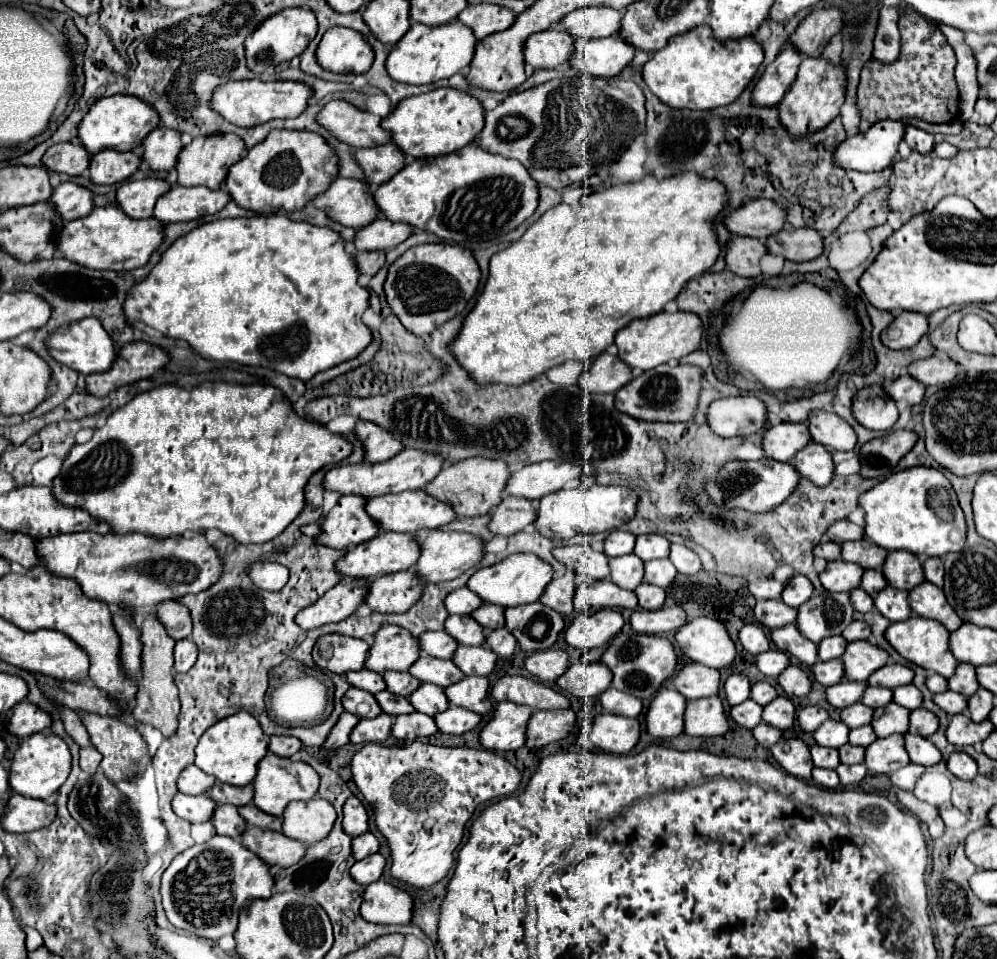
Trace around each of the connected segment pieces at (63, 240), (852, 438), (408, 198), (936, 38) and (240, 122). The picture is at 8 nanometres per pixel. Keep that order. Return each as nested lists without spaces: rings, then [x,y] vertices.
[[[96,207],[92,215],[74,219],[62,225],[56,245],[58,251],[80,263],[88,269],[110,269],[110,271],[132,271],[144,267],[152,253],[164,243],[164,223],[156,217],[148,219],[132,219],[120,207]]]
[[[820,409],[810,415],[810,435],[812,441],[826,445],[834,451],[852,451],[856,447],[858,435],[842,417],[832,411]]]
[[[470,143],[452,155],[412,159],[398,175],[374,191],[374,201],[390,221],[410,223],[414,229],[424,229],[448,243],[478,243],[482,239],[496,239],[522,221],[526,221],[538,207],[540,185],[528,175],[526,167],[516,161],[496,153],[484,151],[480,145]]]
[[[908,11],[900,19],[900,35],[902,35],[902,51],[900,57],[892,63],[880,63],[874,57],[866,61],[860,73],[858,83],[858,109],[862,113],[860,131],[868,131],[876,121],[882,119],[904,119],[904,117],[918,117],[928,123],[950,123],[960,117],[960,91],[954,79],[956,69],[956,53],[950,47],[948,39],[942,35],[942,31],[936,27],[936,23],[924,19],[922,15],[916,15],[914,11]]]
[[[244,79],[244,81],[224,83],[220,89],[216,89],[216,95],[212,97],[212,109],[238,127],[254,127],[270,119],[298,117],[300,113],[306,111],[306,105],[312,97],[314,97],[314,89],[302,81]]]

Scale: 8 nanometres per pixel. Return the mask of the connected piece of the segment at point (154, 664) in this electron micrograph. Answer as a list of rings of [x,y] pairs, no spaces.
[[[148,613],[144,623],[142,623],[142,681],[138,683],[138,693],[136,693],[136,707],[132,711],[132,717],[138,723],[148,723],[156,729],[162,731],[164,737],[172,737],[178,727],[178,715],[180,715],[180,699],[178,699],[178,687],[174,683],[174,639],[168,637],[164,631],[164,625],[156,617],[156,613]]]

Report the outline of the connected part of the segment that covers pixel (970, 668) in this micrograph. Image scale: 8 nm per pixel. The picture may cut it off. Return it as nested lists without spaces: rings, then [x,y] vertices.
[[[958,663],[956,673],[948,679],[948,685],[952,691],[972,697],[976,693],[976,689],[980,687],[980,683],[976,679],[976,667],[972,663]]]

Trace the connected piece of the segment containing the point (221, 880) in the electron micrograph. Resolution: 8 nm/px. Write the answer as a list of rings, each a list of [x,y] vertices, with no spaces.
[[[214,835],[210,841],[176,855],[160,881],[162,907],[168,921],[182,931],[212,941],[222,935],[232,935],[240,911],[254,899],[268,899],[272,889],[274,877],[270,875],[270,867],[242,847],[240,841],[226,835]]]

